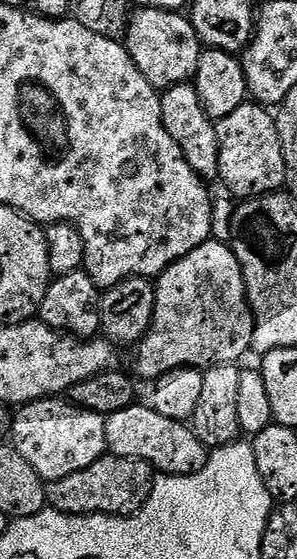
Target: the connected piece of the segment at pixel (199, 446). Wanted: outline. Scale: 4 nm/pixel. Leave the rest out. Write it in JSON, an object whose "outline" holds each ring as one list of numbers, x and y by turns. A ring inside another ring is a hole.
{"outline":[[131,404,126,410,110,414,104,422,108,452,122,458,134,458,146,462,157,473,165,476,189,476,198,474,208,461,210,450,197,438,185,421,162,418,150,406]]}

